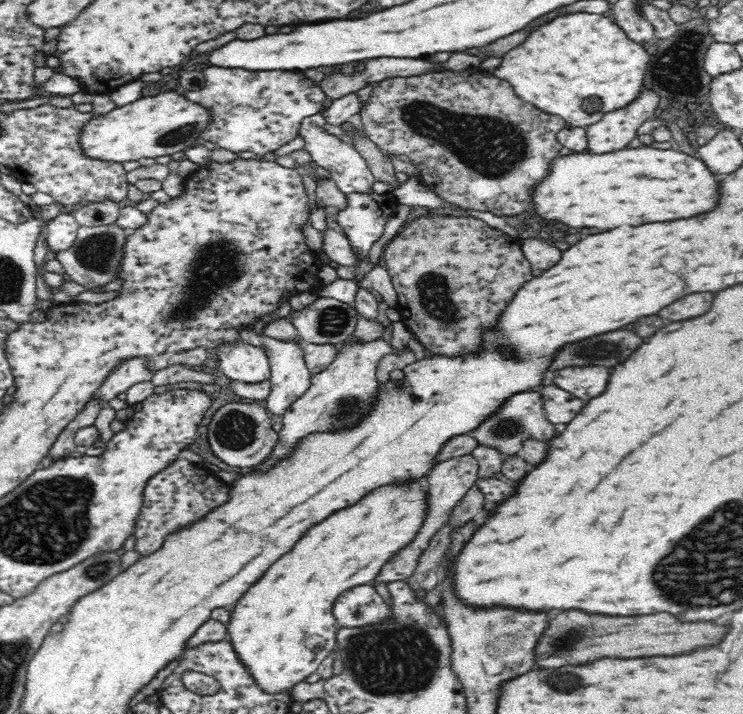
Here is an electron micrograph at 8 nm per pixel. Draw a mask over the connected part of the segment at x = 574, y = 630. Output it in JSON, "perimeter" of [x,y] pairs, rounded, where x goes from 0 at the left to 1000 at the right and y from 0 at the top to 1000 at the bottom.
{"perimeter":[[[781,854],[748,860],[735,885],[723,899],[721,933],[724,936],[754,936],[791,930],[808,922],[851,922],[851,919],[907,919],[910,913],[931,913],[950,902],[964,902],[972,896],[977,877],[961,871],[918,874],[904,860],[878,860],[878,863],[845,863],[824,866],[805,860],[786,860]]]}

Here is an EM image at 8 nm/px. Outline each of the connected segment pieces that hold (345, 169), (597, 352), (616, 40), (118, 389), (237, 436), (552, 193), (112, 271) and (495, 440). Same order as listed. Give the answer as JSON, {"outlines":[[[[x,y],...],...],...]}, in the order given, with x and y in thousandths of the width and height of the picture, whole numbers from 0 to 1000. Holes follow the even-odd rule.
{"outlines":[[[[429,158],[406,169],[402,190],[410,197],[409,207],[419,216],[420,227],[439,235],[445,246],[454,252],[452,261],[464,273],[468,270],[501,272],[501,258],[506,255],[490,220],[471,202],[463,200],[454,190],[436,183],[437,165]]],[[[845,462],[821,465],[813,471],[797,471],[791,476],[764,482],[764,487],[754,490],[751,501],[743,510],[743,518],[762,513],[829,513],[843,504],[859,485],[864,473]]],[[[767,20],[742,28],[724,38],[697,67],[685,70],[676,78],[673,91],[662,102],[666,108],[684,113],[693,130],[711,146],[716,146],[738,161],[751,162],[767,178],[790,178],[805,171],[818,157],[826,157],[851,147],[864,129],[867,104],[871,101],[872,76],[865,62],[851,59],[838,42],[813,21]],[[783,137],[799,137],[805,146],[789,151]]],[[[175,499],[162,504],[148,524],[140,529],[131,552],[141,560],[143,566],[152,557],[157,557],[182,538],[202,534],[211,518],[199,518],[194,506],[187,499]]],[[[318,564],[299,567],[288,580],[280,598],[280,613],[285,633],[307,653],[326,658],[345,655],[370,632],[376,606],[369,605],[369,590],[355,564]]],[[[840,207],[810,218],[767,216],[743,227],[740,244],[716,266],[720,298],[736,310],[748,310],[770,319],[810,319],[824,322],[837,314],[861,317],[872,311],[913,308],[921,303],[950,300],[966,289],[969,258],[953,232],[921,213],[883,210],[883,207]]],[[[141,314],[118,319],[109,317],[105,321],[102,339],[92,353],[81,353],[74,361],[83,370],[89,384],[105,395],[108,401],[113,401],[116,406],[132,405],[137,409],[137,401],[162,389],[163,367],[167,359],[167,347],[170,338],[182,321],[164,319],[160,314]]],[[[727,546],[700,549],[700,552],[680,560],[672,576],[655,585],[655,590],[651,590],[633,608],[642,613],[647,623],[664,625],[678,639],[696,636],[703,627],[703,619],[711,613],[720,613],[732,619],[732,616],[740,616],[743,611],[748,611],[748,597],[740,594],[740,590],[734,584],[731,566],[731,555]]]]}

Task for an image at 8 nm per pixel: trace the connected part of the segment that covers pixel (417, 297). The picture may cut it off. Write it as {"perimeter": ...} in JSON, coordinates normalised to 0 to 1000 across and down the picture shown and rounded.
{"perimeter":[[[565,303],[560,308],[552,311],[549,317],[534,328],[526,338],[524,338],[517,353],[513,356],[517,359],[517,373],[526,387],[529,402],[534,409],[534,434],[540,441],[540,450],[550,459],[550,462],[559,469],[559,472],[573,487],[577,496],[599,496],[600,499],[619,499],[624,493],[641,493],[643,490],[643,482],[646,482],[646,468],[651,459],[662,457],[670,445],[670,440],[684,429],[684,423],[689,420],[694,406],[711,395],[716,389],[715,373],[712,364],[705,359],[701,350],[701,340],[699,336],[689,333],[689,329],[684,329],[668,319],[662,319],[654,314],[654,311],[639,304],[619,303]]]}

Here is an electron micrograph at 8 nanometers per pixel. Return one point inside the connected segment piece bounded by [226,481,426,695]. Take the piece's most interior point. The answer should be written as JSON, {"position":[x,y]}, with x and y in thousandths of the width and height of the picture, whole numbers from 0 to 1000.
{"position":[370,880]}

